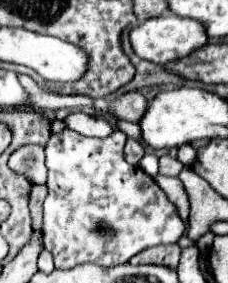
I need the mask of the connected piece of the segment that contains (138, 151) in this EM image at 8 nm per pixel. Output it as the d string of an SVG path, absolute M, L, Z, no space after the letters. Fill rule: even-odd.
M128 138L128 140L126 140L126 146L124 146L124 158L126 158L132 166L138 166L138 162L140 162L142 156L144 156L144 146L142 146L138 140Z

